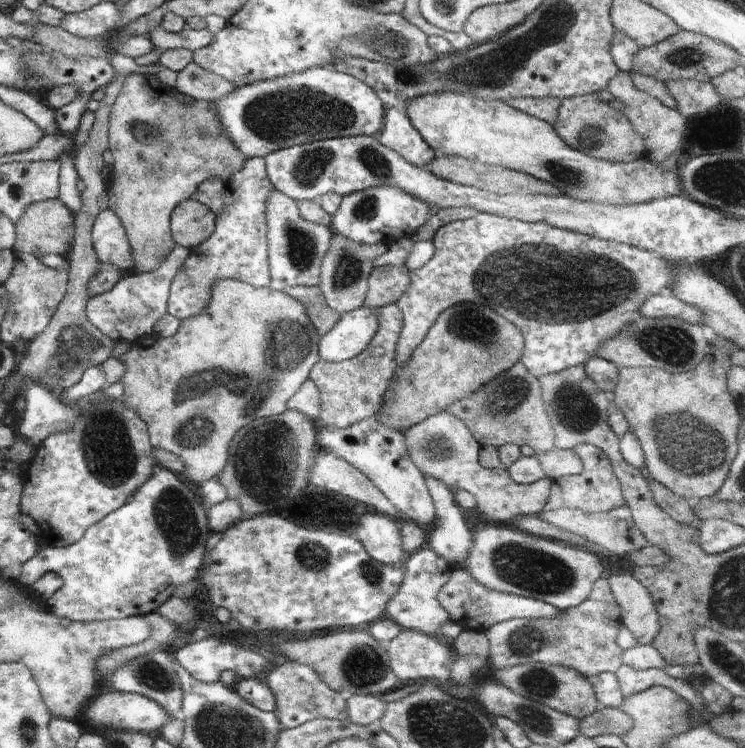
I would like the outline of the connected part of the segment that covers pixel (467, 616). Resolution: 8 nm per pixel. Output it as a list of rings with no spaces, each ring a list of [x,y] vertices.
[[[454,568],[446,584],[438,591],[437,599],[453,618],[453,622],[458,623],[462,629],[476,628],[486,631],[492,625],[508,619],[551,619],[562,612],[555,606],[532,597],[492,590],[476,582],[464,568]]]

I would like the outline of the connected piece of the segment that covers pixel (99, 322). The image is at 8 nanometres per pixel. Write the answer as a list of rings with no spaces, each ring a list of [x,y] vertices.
[[[175,245],[166,260],[149,273],[128,275],[118,279],[118,282],[106,292],[92,296],[87,302],[87,319],[100,332],[113,341],[135,341],[143,336],[153,334],[156,322],[167,313],[170,285],[179,272],[187,257],[192,254],[182,245]]]

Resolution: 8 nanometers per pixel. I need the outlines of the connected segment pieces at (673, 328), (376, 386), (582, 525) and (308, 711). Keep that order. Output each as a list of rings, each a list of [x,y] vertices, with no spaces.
[[[638,315],[638,320],[627,325],[609,341],[603,342],[597,356],[619,367],[662,368],[672,374],[690,372],[708,354],[709,345],[702,327],[672,317],[653,319]]]
[[[397,303],[384,305],[378,312],[378,332],[359,355],[338,363],[320,359],[312,367],[309,379],[318,387],[322,399],[321,415],[315,425],[319,423],[343,429],[376,415],[381,409],[383,397],[397,370],[395,354],[403,318]]]
[[[627,505],[612,509],[607,513],[585,513],[578,509],[561,508],[553,511],[543,510],[534,516],[544,519],[562,530],[583,536],[586,540],[600,545],[605,551],[612,554],[612,556],[616,555],[620,558],[628,558],[632,551],[637,551],[648,546],[646,538],[636,528],[635,522],[631,517],[631,510]]]
[[[290,660],[284,662],[282,665],[277,664],[277,667],[268,674],[266,684],[274,695],[277,706],[277,717],[284,729],[295,729],[318,717],[338,719],[339,721],[347,719],[347,704],[344,698],[342,698],[339,692],[332,690],[319,677],[319,674],[314,672],[309,666]]]

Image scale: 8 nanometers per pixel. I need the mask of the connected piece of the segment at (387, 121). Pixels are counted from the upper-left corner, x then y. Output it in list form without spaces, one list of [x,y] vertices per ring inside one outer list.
[[[386,109],[383,127],[376,137],[380,144],[399,152],[409,163],[419,167],[427,166],[436,156],[435,150],[413,127],[404,110]]]

